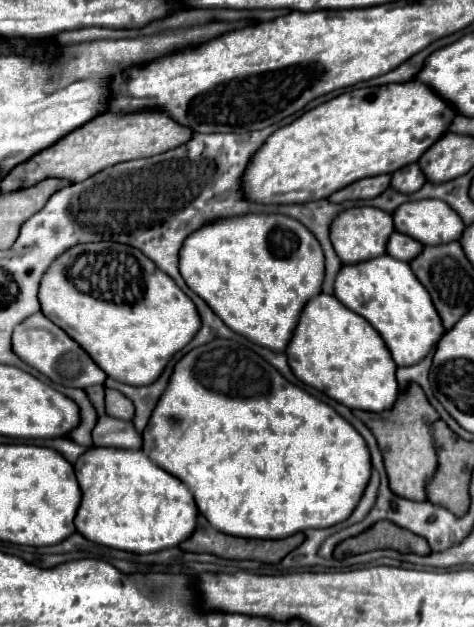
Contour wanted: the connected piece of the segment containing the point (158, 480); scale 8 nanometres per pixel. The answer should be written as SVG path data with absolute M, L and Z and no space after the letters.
M92 447L82 455L76 465L76 477L82 489L82 503L76 513L74 525L78 533L82 533L86 539L122 549L122 551L132 551L132 553L156 553L164 549L178 547L184 543L194 527L196 527L196 503L190 493L190 489L166 473L162 467L158 467L154 461L150 461L142 451L132 451L132 449L110 449L110 447Z

